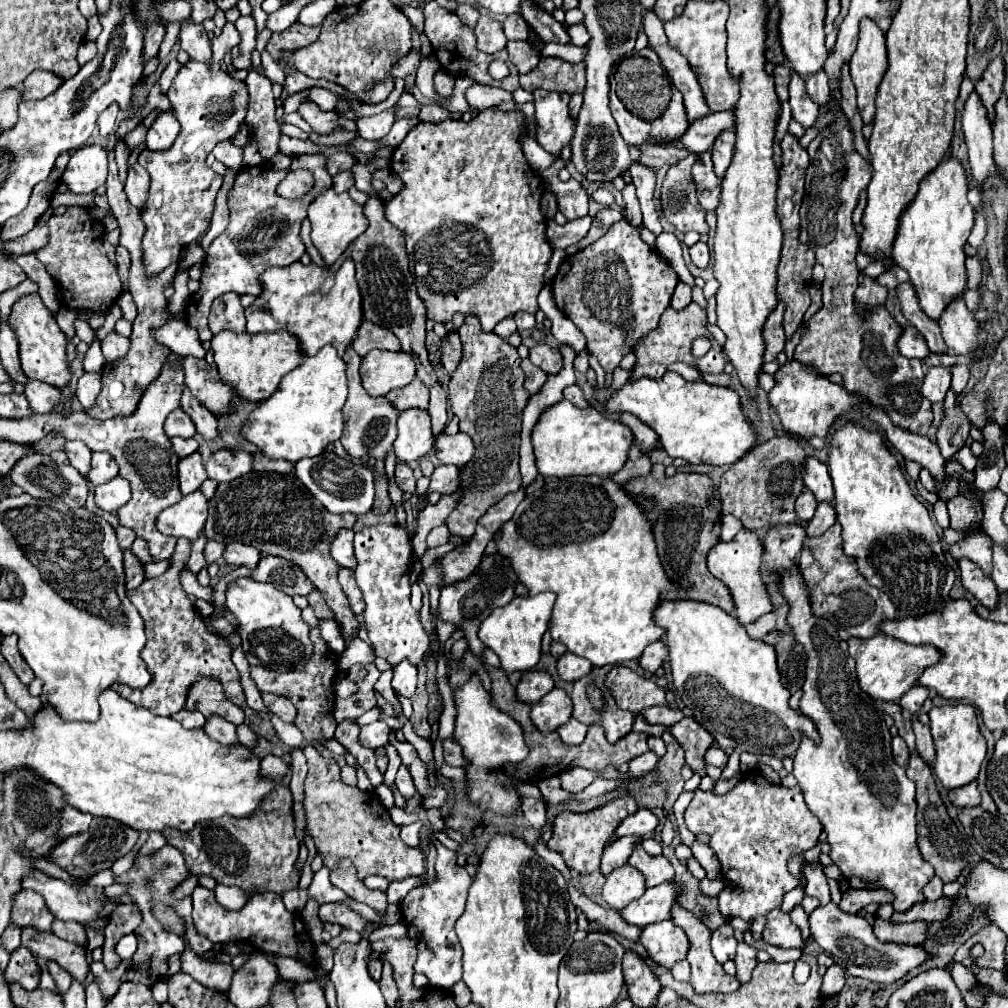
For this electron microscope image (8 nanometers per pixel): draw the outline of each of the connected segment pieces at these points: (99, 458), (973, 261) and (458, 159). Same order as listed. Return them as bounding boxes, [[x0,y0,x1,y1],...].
[[87,452,117,486],[967,256,981,290],[387,106,553,332]]

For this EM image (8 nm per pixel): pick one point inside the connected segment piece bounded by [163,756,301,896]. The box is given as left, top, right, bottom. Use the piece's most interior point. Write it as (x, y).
(259, 854)

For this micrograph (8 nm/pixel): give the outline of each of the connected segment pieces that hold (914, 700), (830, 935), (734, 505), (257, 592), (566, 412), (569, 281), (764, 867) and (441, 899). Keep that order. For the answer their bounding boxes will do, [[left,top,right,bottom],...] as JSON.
[[847,634,943,714],[809,902,927,984],[719,436,805,530],[227,578,313,672],[531,400,633,476],[551,220,679,372],[685,774,821,922],[399,844,471,990]]

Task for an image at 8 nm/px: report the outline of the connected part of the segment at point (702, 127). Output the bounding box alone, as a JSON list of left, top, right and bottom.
[679,112,735,154]

